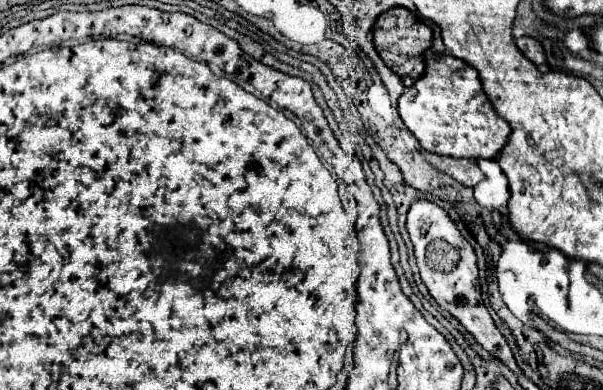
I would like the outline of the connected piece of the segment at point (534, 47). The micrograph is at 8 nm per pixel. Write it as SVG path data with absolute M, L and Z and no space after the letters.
M522 37L522 39L516 39L516 45L518 45L518 49L520 49L534 65L546 63L544 49L542 49L542 45L540 45L536 39L532 39L532 37Z

